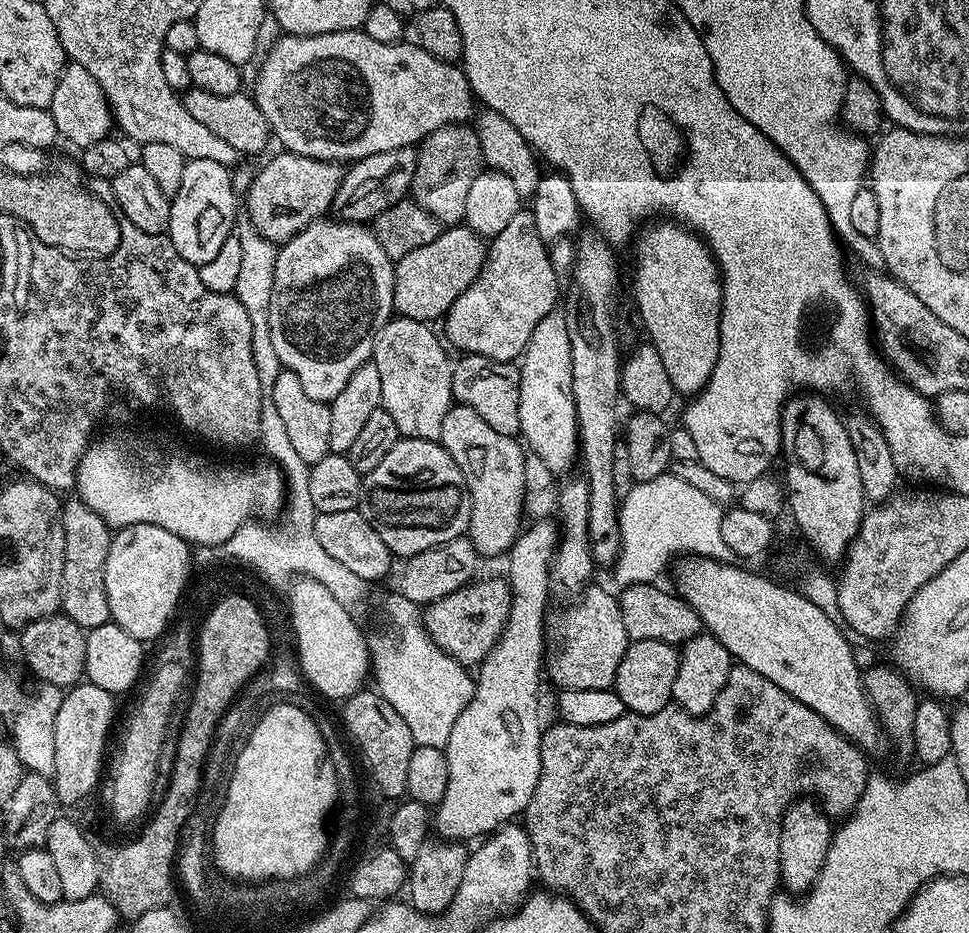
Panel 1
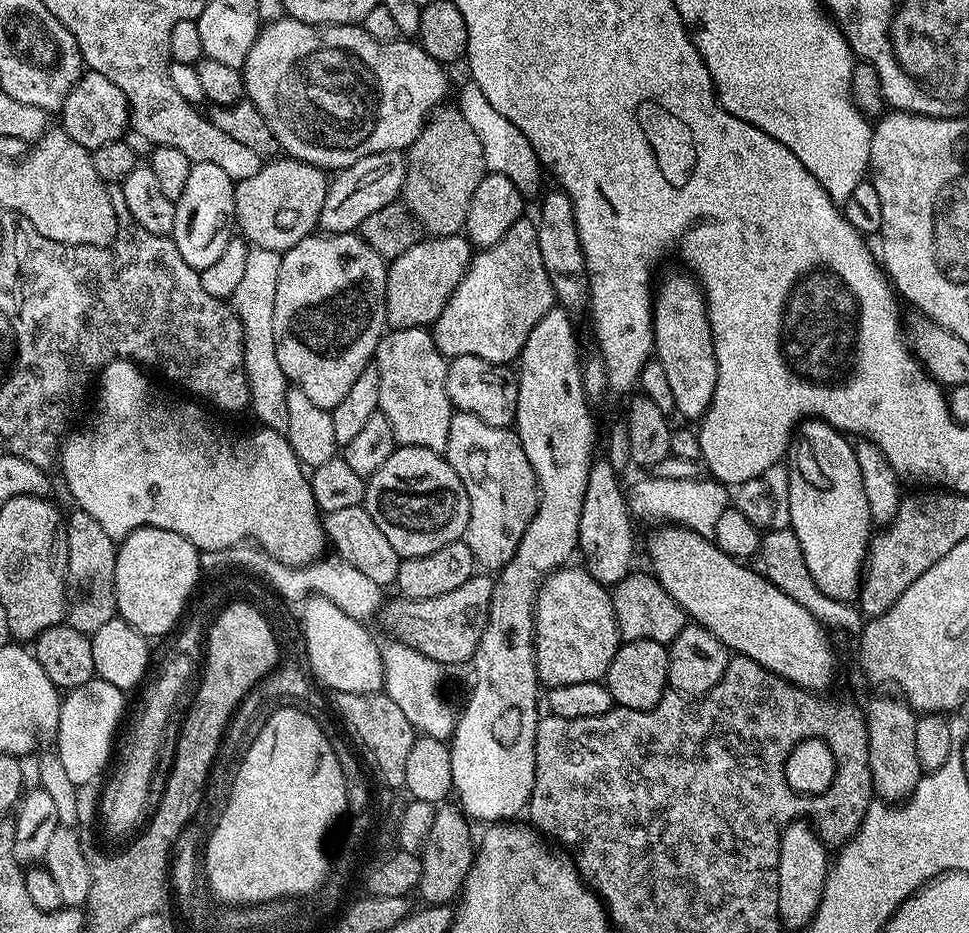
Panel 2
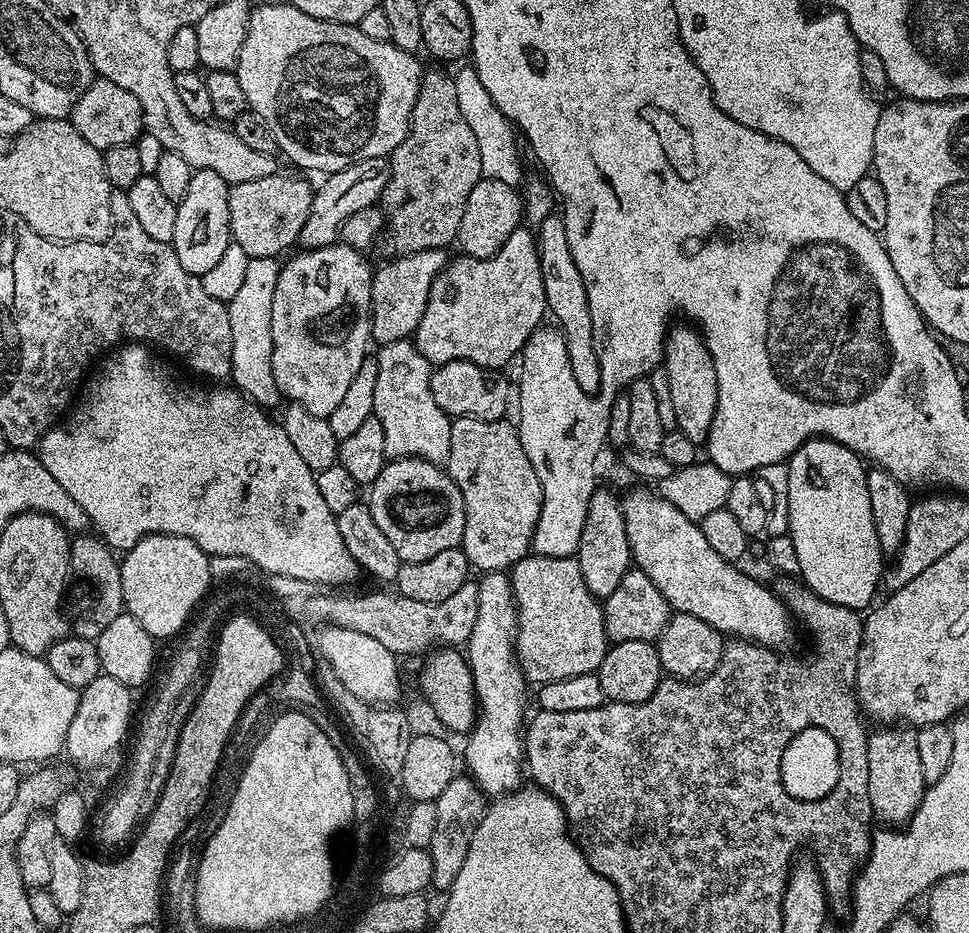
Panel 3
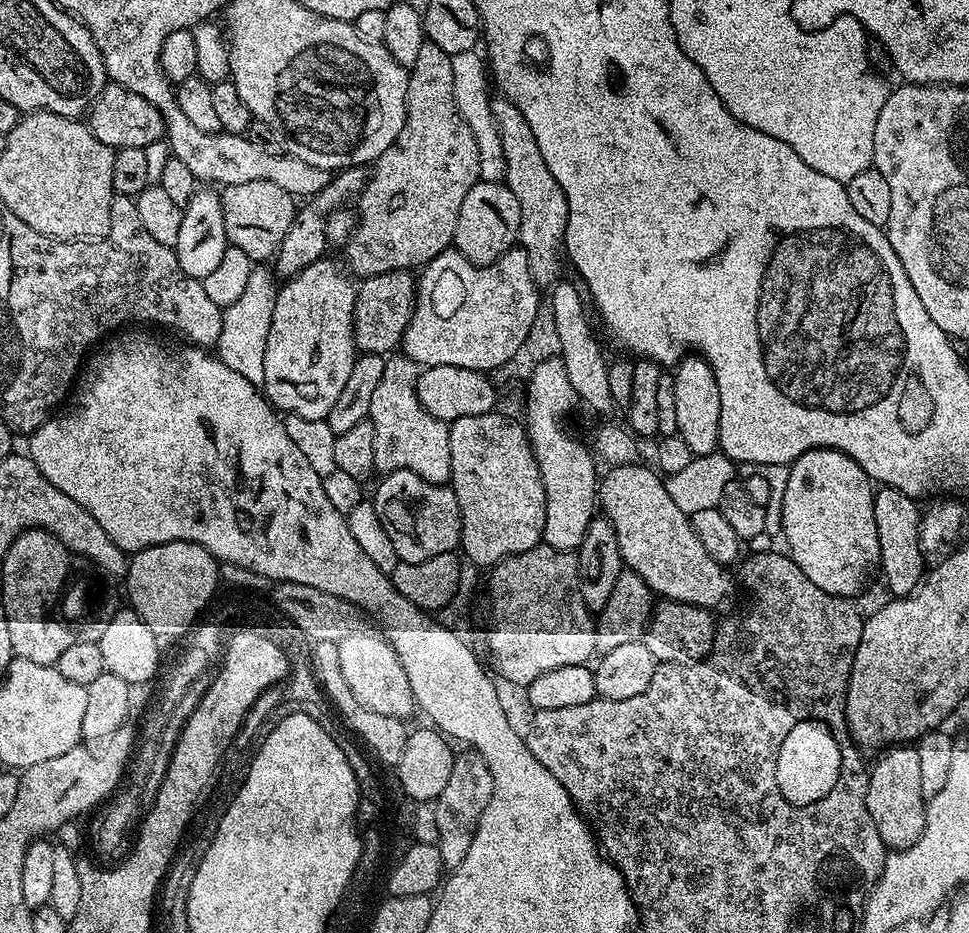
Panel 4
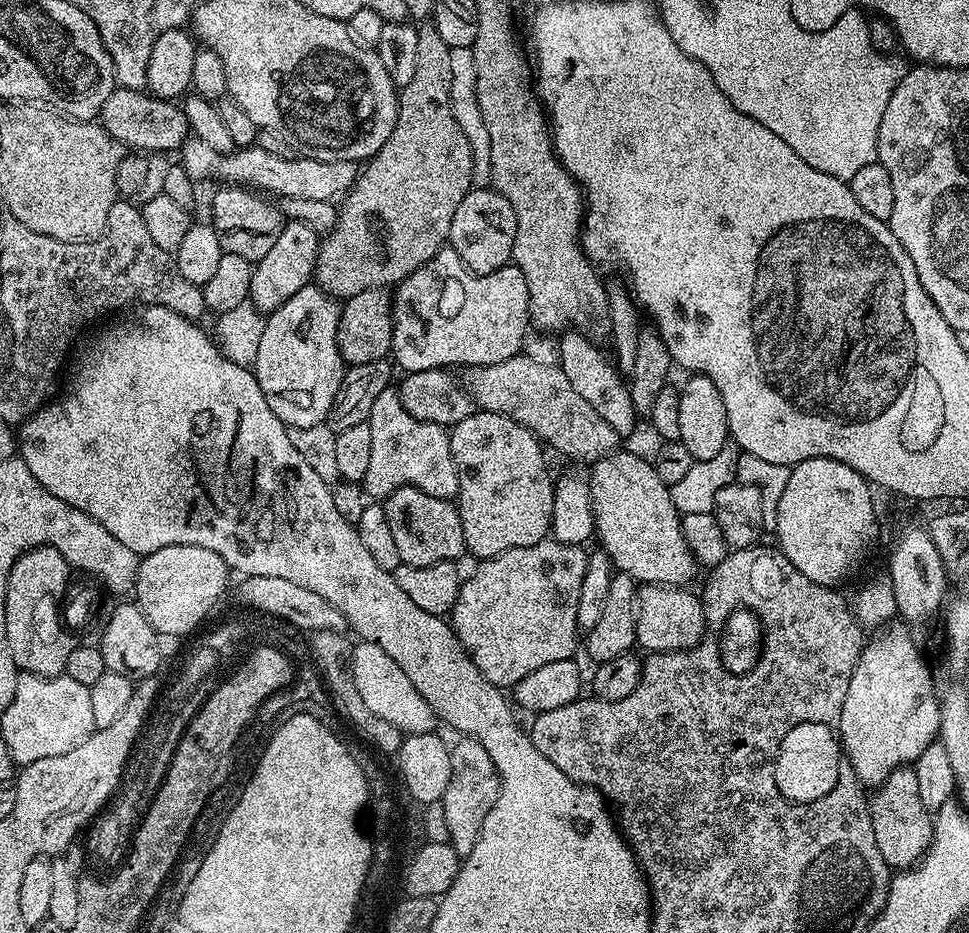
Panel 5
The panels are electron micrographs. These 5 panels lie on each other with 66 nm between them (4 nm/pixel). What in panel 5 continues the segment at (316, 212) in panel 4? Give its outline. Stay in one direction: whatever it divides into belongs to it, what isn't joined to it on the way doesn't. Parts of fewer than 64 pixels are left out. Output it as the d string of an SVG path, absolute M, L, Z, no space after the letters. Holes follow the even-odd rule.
M288 220L285 223L274 246L270 246L270 251L261 260L255 261L252 269L248 299L259 312L267 314L278 310L286 298L292 298L310 283L316 271L321 239L321 233L314 231L306 222Z

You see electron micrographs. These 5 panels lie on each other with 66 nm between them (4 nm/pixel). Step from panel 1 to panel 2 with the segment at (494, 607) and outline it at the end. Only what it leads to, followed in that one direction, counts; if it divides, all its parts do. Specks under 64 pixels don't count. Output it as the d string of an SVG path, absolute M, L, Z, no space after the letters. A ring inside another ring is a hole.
M477 574L439 598L396 598L392 604L392 612L388 606L383 607L380 619L382 618L383 626L392 631L391 635L395 639L426 654L426 658L436 660L442 666L467 665L478 650L478 642L486 630L493 583L491 575Z

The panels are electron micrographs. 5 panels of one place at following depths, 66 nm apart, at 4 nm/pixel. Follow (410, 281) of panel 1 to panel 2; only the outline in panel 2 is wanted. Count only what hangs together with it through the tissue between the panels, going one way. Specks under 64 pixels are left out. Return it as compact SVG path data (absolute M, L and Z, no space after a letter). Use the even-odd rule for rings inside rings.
M467 235L428 236L417 239L408 250L388 264L386 318L392 328L428 328L442 314L450 294L462 282L474 255Z

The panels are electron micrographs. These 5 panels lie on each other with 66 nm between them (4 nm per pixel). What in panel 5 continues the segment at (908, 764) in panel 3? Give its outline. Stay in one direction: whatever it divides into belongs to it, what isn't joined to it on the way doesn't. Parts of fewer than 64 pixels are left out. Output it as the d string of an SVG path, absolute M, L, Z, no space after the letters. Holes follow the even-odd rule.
M912 766L896 768L875 789L870 796L870 811L874 826L874 839L878 841L878 850L892 870L911 870L920 863L932 845L934 816L926 806L922 806L922 797L918 794L918 778Z

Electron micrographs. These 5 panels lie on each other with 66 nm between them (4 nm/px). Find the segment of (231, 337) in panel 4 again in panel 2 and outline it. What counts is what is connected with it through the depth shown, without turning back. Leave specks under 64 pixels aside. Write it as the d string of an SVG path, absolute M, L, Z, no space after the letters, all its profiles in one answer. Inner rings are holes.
M251 247L246 258L245 274L230 297L230 303L242 322L243 364L249 388L249 409L263 427L286 434L289 430L286 398L290 385L278 363L273 330L274 297L281 258L282 254L276 251Z

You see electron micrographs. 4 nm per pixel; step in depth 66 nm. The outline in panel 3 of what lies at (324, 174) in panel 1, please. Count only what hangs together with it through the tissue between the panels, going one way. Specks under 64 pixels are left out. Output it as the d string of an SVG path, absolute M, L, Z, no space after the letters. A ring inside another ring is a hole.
M283 174L231 185L228 189L231 243L242 246L249 258L279 257L279 252L299 241L302 226L310 218L313 191L313 185L308 185L302 177Z

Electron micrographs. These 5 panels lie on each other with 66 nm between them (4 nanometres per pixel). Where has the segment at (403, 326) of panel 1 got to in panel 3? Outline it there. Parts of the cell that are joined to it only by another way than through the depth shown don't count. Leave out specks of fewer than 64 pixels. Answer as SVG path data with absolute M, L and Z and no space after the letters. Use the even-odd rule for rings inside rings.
M411 339L399 340L383 345L375 353L378 362L378 383L374 386L374 410L372 415L382 422L382 430L386 430L386 454L394 460L402 458L417 457L427 460L430 464L443 465L450 454L450 430L452 429L453 417L447 416L434 402L432 393L432 374L434 366L424 357L420 349L416 347Z

